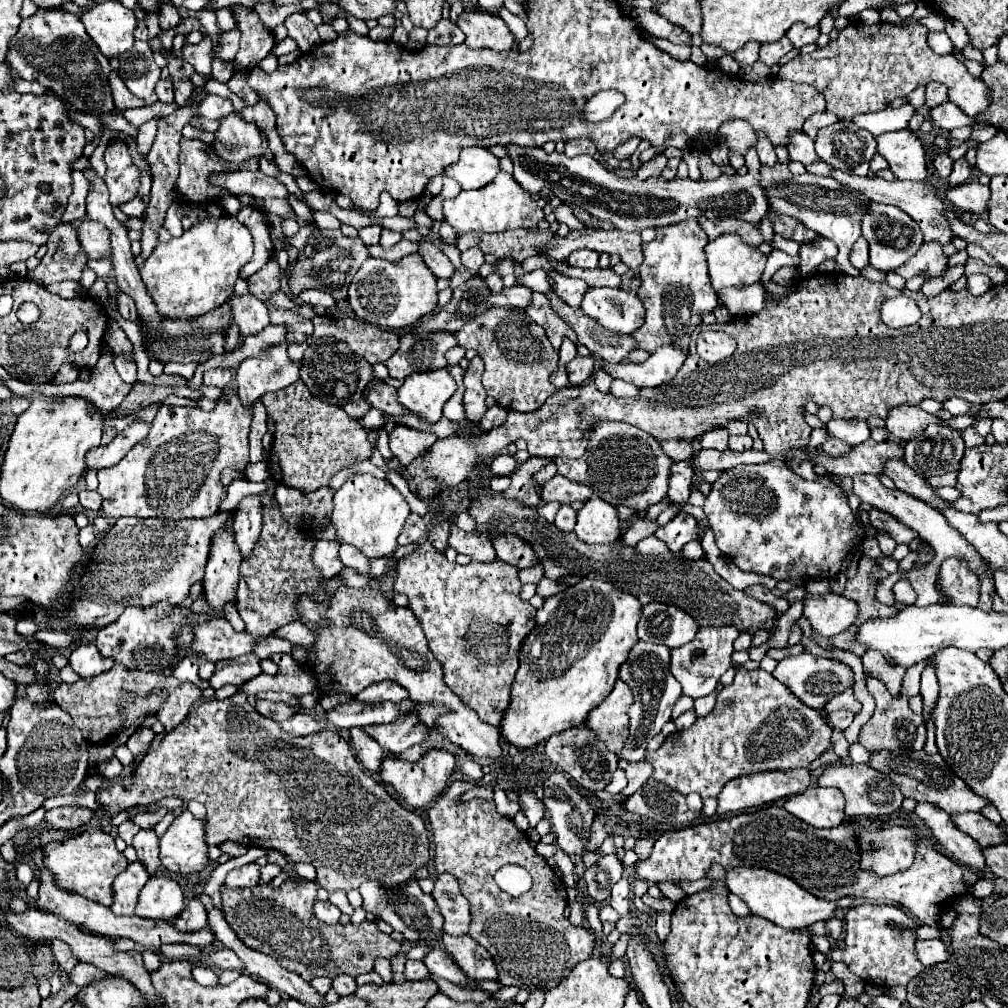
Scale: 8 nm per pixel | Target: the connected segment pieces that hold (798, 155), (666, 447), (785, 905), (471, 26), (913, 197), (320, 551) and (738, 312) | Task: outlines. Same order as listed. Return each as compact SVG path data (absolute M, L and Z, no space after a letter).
M803 131L791 133L791 141L787 145L787 151L789 151L791 161L799 161L805 167L813 165L813 163L819 163L819 155L815 153L813 139L809 139Z
M683 439L661 441L661 447L673 461L687 461L691 457L691 451L693 451L689 441L683 441Z
M735 867L725 879L731 893L741 897L753 915L773 921L783 929L805 929L817 921L827 921L837 911L837 901L827 901L803 891L795 881L763 867Z
M463 11L457 19L459 29L465 33L465 45L471 49L513 49L515 35L499 15L483 11Z
M833 171L833 177L841 183L841 185L847 185L851 189L857 189L861 193L865 193L871 201L875 203L887 203L887 205L897 205L899 209L907 211L915 221L917 225L921 227L923 231L923 237L925 237L925 243L939 243L939 245L947 245L951 239L953 239L953 233L943 217L943 203L941 199L935 197L933 193L933 187L927 183L927 181L885 181L881 177L857 177L857 175L851 175L851 173L841 173L841 171Z
M315 539L315 549L313 549L313 565L323 571L323 577L325 579L331 579L335 577L343 565L337 557L337 551L339 551L339 543L337 541L325 541L325 539Z
M761 283L745 285L743 289L721 289L717 295L733 317L751 317L765 303L765 287Z

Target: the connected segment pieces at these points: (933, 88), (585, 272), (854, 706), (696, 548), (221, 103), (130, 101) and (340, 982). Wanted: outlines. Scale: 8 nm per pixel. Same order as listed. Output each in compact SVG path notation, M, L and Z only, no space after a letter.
M939 81L927 83L925 97L927 97L925 103L927 103L929 107L937 107L937 105L943 105L943 103L949 101L949 97L947 97L947 87L945 87L945 85L939 85Z
M551 261L551 263L563 275L577 277L591 287L619 287L621 285L621 277L615 275L611 269L601 269L601 267L597 267L597 269L575 269L567 263L559 263L559 261Z
M853 689L843 691L841 695L833 697L833 699L831 699L831 701L825 705L825 711L827 711L827 713L833 713L833 711L837 711L837 709L851 709L851 711L859 713L861 703L859 703L859 701L853 697Z
M695 539L695 541L691 541L691 543L687 543L683 549L681 549L681 553L685 555L685 557L689 557L689 559L701 559L703 557L703 549L701 549L701 543Z
M207 95L205 101L199 105L199 115L207 117L207 119L219 119L229 115L229 111L233 111L231 99L219 97L219 95Z
M115 71L109 73L109 87L111 87L111 93L113 93L115 107L119 111L125 111L125 109L131 109L131 107L143 107L145 105L141 99L137 99L133 93L129 93L129 89L123 85L123 81L119 79L119 75Z
M339 975L339 977L335 977L335 979L333 979L333 989L335 989L335 993L337 993L337 995L345 997L345 995L355 993L357 983L355 983L355 979L353 979L353 977L349 977L349 975Z

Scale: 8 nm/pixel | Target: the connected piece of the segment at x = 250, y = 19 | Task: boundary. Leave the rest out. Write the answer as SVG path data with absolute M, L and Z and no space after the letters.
M235 5L235 17L237 17L237 27L241 29L241 47L235 55L235 63L247 69L257 65L261 59L265 59L271 53L275 37L269 29L265 29L265 25L259 21L253 9Z

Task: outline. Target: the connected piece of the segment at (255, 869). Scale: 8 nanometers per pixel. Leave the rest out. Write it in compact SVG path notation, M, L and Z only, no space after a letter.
M249 863L229 871L225 883L229 887L255 887L259 883L259 877L261 877L261 867L257 863Z

